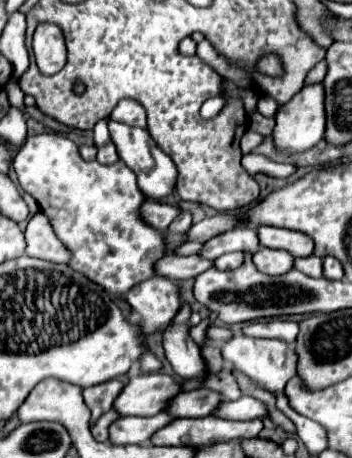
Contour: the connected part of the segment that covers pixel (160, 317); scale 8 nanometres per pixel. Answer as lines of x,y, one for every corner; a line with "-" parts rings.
161,276
139,282
137,286
133,286
133,290
129,290
125,298
131,304
133,312
141,314
139,324
145,334
171,324
183,306
177,282

